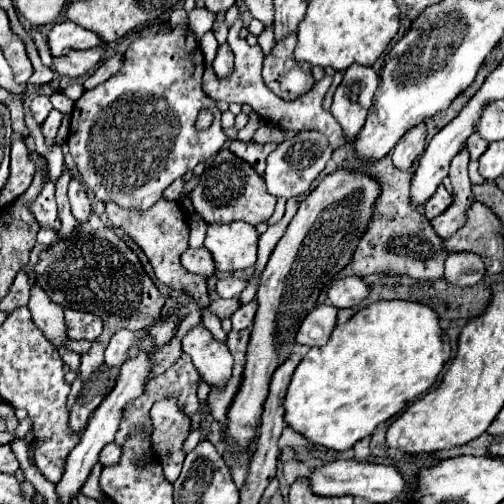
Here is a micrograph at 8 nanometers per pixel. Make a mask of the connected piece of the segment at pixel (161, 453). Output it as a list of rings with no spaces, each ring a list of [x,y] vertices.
[[[162,400],[152,406],[152,444],[170,484],[176,482],[182,470],[182,442],[190,434],[190,420],[176,408],[176,400]]]

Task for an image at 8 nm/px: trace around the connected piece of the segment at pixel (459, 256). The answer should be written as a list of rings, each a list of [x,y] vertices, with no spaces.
[[[452,252],[446,260],[444,278],[454,286],[474,286],[486,276],[486,264],[474,252]]]

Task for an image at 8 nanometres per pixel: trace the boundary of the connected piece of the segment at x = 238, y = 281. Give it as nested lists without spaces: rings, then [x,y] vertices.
[[[224,276],[222,280],[218,280],[216,290],[220,294],[220,298],[234,298],[238,296],[246,286],[250,284],[250,280],[244,278],[232,278],[232,276]]]

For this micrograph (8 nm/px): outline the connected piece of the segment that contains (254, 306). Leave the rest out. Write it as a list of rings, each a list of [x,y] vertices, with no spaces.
[[[252,300],[250,304],[244,304],[240,306],[234,314],[232,314],[232,328],[234,330],[246,330],[254,324],[254,316],[256,316],[256,310],[258,310],[258,302]]]

